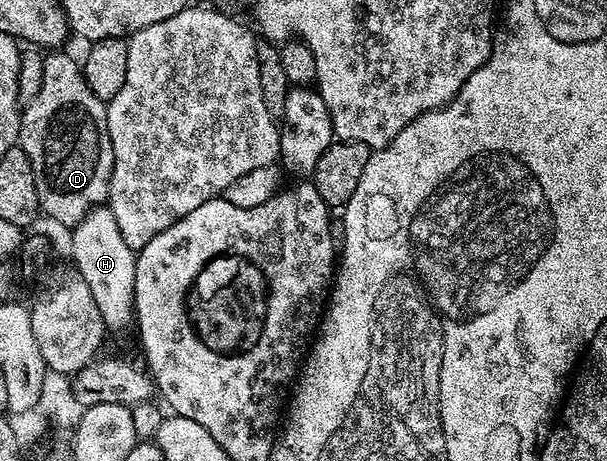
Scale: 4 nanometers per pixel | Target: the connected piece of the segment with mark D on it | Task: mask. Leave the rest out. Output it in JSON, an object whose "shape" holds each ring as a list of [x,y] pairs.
{"shape":[[[57,49],[45,55],[43,85],[39,88],[39,94],[30,103],[24,104],[21,113],[21,138],[19,146],[23,149],[23,153],[27,153],[27,158],[31,161],[31,173],[35,173],[35,189],[39,189],[39,205],[42,212],[46,216],[49,214],[55,222],[62,223],[66,229],[72,229],[76,227],[79,221],[83,221],[83,217],[87,217],[87,213],[92,207],[102,206],[110,198],[109,186],[111,185],[111,173],[113,172],[113,150],[111,149],[111,133],[107,129],[106,100],[95,97],[95,93],[91,93],[91,89],[85,80],[82,64],[78,60],[76,63],[71,56],[64,55],[63,52],[64,50]]]}

